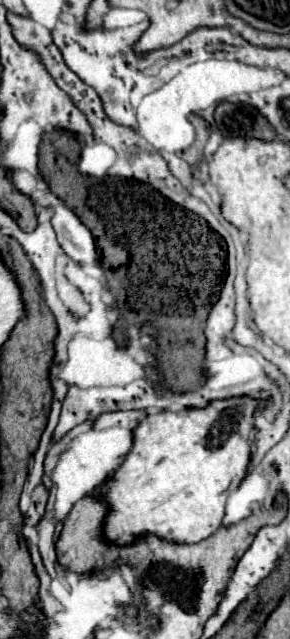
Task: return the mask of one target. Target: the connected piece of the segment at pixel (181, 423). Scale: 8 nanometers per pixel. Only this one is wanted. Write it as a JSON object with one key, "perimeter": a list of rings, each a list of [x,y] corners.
{"perimeter":[[[233,396],[225,400],[213,400],[205,408],[187,408],[181,416],[179,412],[167,410],[145,416],[135,430],[131,452],[115,470],[115,484],[107,488],[107,496],[111,496],[111,516],[107,516],[105,532],[107,540],[131,544],[131,540],[135,540],[135,536],[143,536],[143,532],[151,532],[179,544],[195,544],[209,538],[223,522],[229,494],[237,490],[247,474],[247,466],[251,462],[249,436],[255,428],[253,414],[267,404],[269,400]]]}

